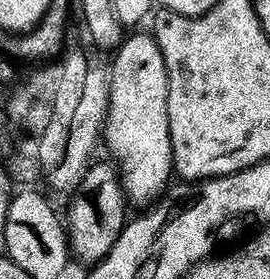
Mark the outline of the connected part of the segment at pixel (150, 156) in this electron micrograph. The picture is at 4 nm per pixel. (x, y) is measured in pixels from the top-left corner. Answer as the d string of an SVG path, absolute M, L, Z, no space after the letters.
M151 32L136 33L133 37L125 36L115 50L116 58L110 61L109 105L105 116L102 141L108 144L112 152L111 160L122 174L124 196L136 205L148 205L164 189L168 176L173 176L172 144L170 143L170 127L168 126L168 80L166 79L166 63L162 59L162 51Z

